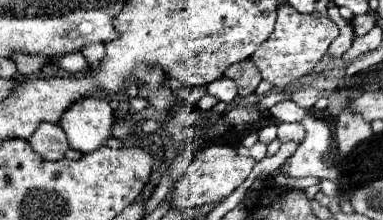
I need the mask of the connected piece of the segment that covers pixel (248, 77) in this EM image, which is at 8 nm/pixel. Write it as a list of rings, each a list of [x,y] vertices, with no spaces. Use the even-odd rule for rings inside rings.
[[[251,61],[235,63],[231,69],[227,69],[225,77],[237,83],[239,97],[247,97],[247,95],[251,95],[251,93],[257,89],[257,85],[261,83],[259,71],[255,69],[255,65],[251,65]]]

